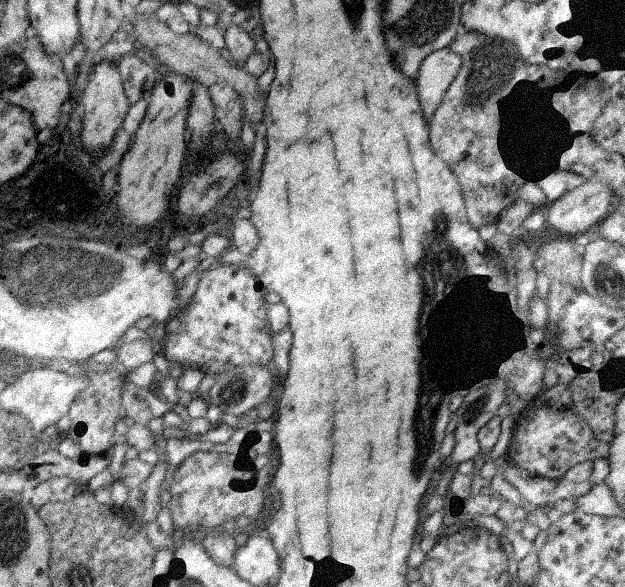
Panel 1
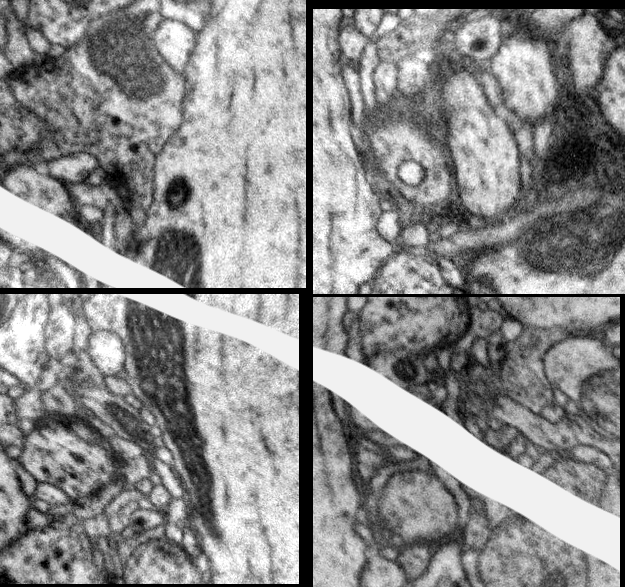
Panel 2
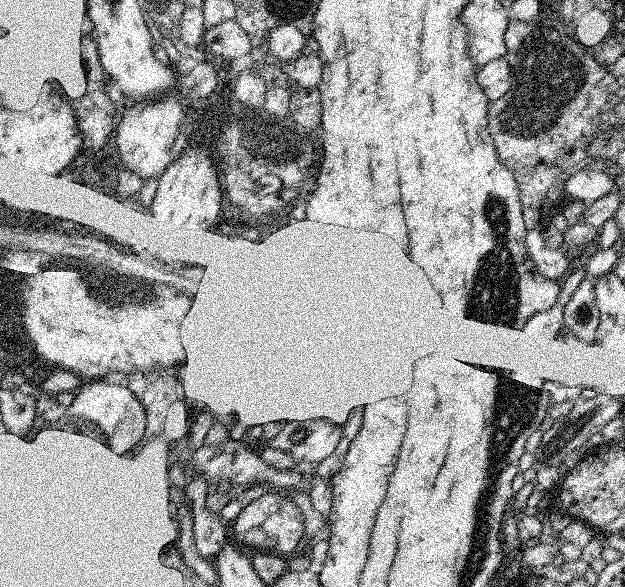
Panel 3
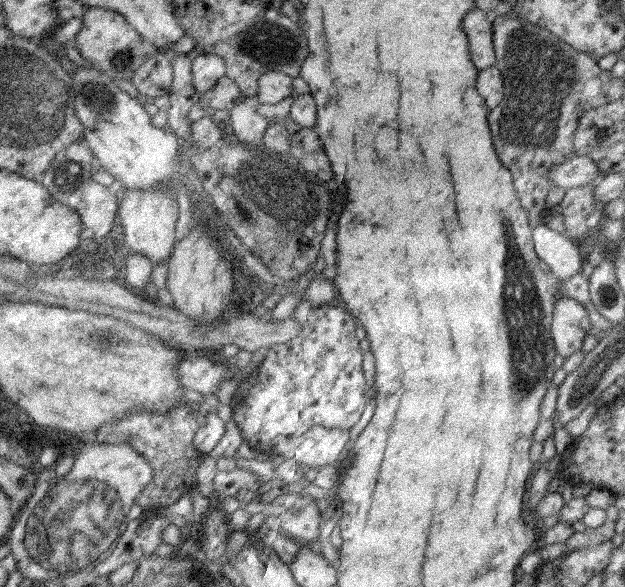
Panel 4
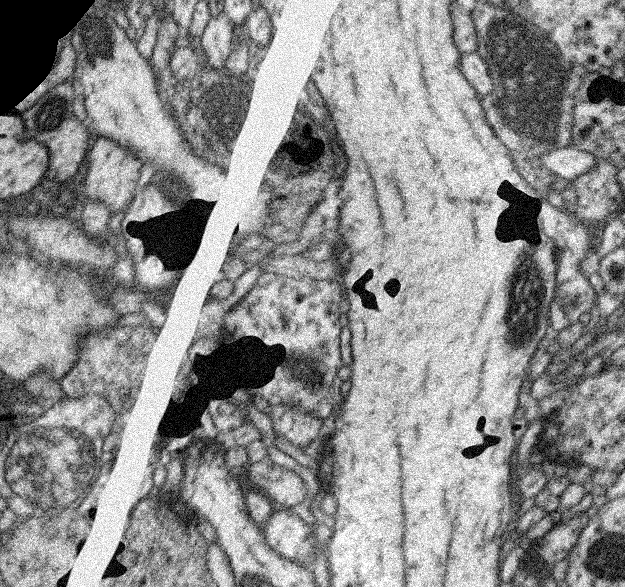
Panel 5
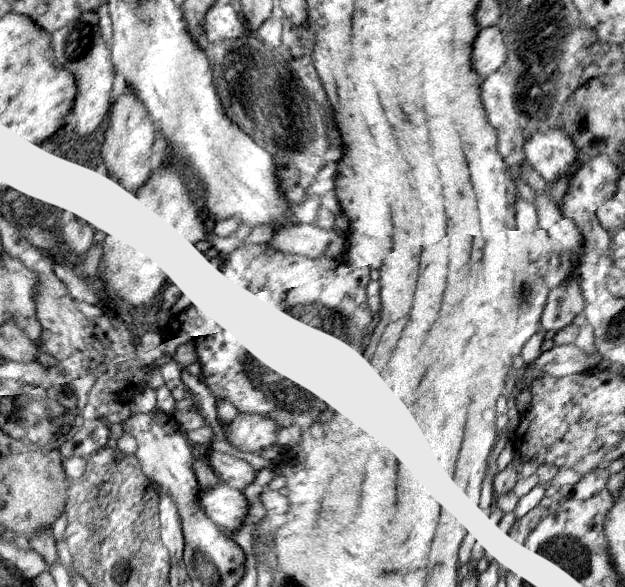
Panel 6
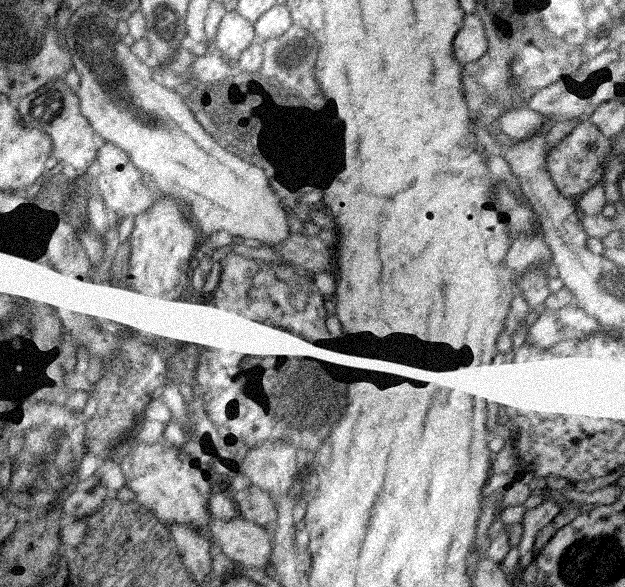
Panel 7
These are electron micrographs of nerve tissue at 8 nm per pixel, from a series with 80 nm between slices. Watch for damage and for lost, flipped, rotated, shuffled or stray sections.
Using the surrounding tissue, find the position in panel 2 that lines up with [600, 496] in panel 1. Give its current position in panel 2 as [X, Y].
[30, 516]

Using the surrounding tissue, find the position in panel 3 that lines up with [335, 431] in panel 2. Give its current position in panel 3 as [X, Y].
[353, 450]

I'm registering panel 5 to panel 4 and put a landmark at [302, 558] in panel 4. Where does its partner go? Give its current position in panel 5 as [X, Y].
[287, 526]

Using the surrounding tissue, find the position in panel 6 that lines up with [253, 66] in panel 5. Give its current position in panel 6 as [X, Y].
[287, 50]

